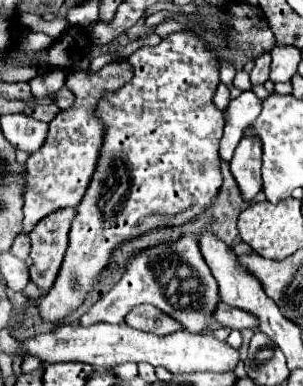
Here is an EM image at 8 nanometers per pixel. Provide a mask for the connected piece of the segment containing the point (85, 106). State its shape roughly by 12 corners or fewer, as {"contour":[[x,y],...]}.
{"contour":[[127,60],[67,76],[71,108],[25,164],[23,232],[77,206],[103,124],[103,90],[133,78]]}

